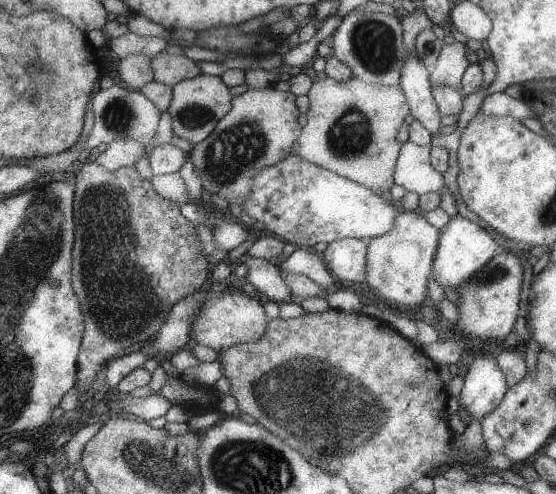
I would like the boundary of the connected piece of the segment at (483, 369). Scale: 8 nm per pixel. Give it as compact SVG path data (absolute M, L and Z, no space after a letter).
M491 356L477 357L468 368L458 400L473 419L480 421L503 401L507 377Z

